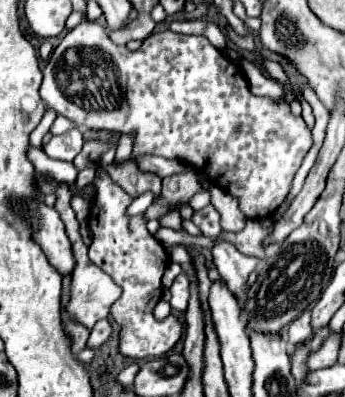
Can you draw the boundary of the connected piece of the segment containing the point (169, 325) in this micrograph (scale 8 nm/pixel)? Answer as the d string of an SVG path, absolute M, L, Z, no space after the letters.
M96 171L94 187L96 193L90 205L90 261L104 269L114 279L114 283L122 287L120 299L110 309L110 315L120 325L120 353L130 359L162 357L182 337L182 321L176 315L168 315L162 321L154 317L154 307L162 297L162 275L168 265L168 253L148 233L142 215L126 215L132 197L126 195L126 191L122 191L118 185L114 185L106 171Z

